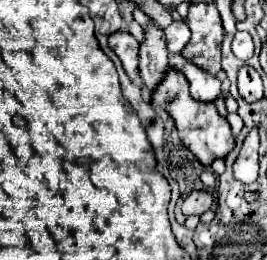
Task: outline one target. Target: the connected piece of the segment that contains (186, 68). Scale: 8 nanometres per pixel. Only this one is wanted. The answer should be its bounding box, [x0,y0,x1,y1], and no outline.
[168,55,220,101]

